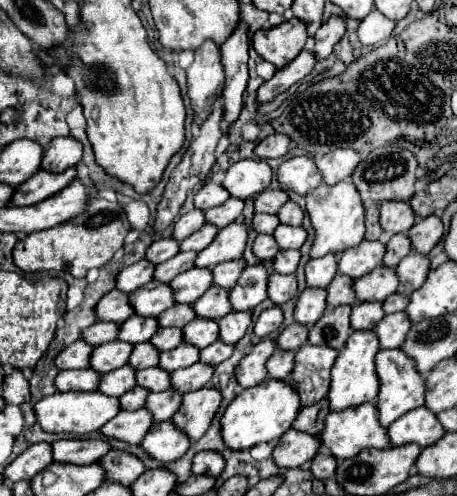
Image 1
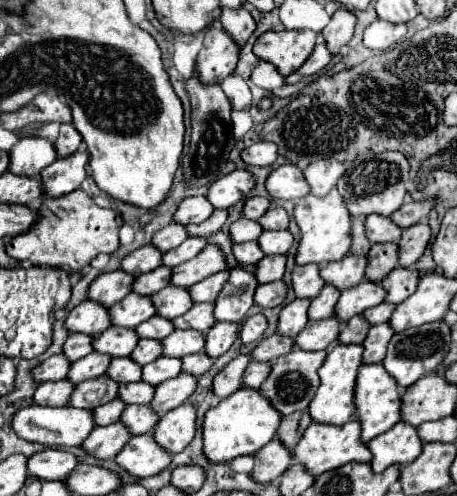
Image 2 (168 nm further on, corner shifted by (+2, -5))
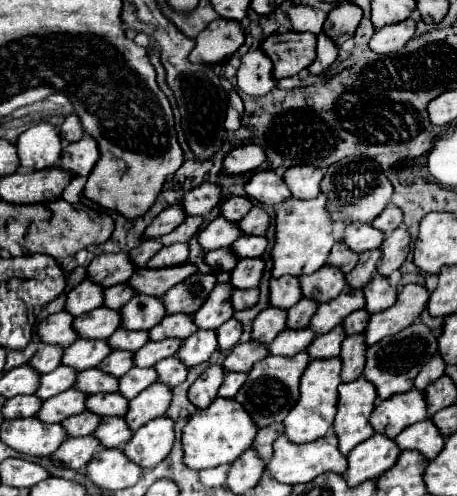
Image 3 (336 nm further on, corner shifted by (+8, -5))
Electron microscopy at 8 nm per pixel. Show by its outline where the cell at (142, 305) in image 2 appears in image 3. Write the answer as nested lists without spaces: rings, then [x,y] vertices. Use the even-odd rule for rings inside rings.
[[[106,306],[82,314],[74,322],[74,330],[80,334],[80,338],[90,340],[104,340],[112,336],[116,328],[120,328],[120,310],[108,310]]]

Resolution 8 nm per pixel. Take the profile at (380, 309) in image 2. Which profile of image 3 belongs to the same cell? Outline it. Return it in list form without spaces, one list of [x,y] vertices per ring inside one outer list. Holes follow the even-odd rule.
[[[358,310],[358,312],[352,312],[350,316],[346,316],[344,320],[344,328],[348,330],[346,334],[350,336],[350,334],[356,334],[356,332],[364,332],[366,330],[366,324],[368,324],[368,318],[370,318],[370,314],[368,314],[368,310]]]

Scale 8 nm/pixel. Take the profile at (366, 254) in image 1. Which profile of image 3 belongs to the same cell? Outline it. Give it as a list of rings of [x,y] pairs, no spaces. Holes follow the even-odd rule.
[[[322,266],[316,274],[308,274],[300,278],[302,294],[306,298],[314,298],[318,302],[326,302],[336,298],[346,288],[346,276],[338,266]]]

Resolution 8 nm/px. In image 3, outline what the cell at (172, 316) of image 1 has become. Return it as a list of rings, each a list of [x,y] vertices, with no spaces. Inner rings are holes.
[[[116,330],[110,338],[108,338],[108,344],[114,348],[114,350],[132,350],[136,352],[138,348],[142,348],[144,344],[148,342],[148,332],[146,330]]]

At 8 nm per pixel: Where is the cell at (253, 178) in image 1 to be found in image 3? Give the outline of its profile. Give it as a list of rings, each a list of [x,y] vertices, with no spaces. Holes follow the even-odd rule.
[[[204,182],[196,188],[192,188],[184,196],[184,208],[190,216],[194,216],[194,214],[206,216],[220,202],[222,202],[222,186],[218,182]]]

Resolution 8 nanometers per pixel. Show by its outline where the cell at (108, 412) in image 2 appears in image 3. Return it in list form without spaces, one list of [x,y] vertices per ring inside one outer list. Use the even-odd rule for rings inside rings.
[[[84,410],[72,418],[66,418],[62,422],[62,426],[66,428],[68,436],[88,436],[92,434],[92,430],[96,430],[96,426],[100,424],[100,416],[98,414],[92,414],[90,410]]]

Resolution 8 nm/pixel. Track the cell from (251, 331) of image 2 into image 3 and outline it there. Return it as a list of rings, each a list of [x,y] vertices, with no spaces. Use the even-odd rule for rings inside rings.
[[[230,318],[228,322],[224,322],[218,330],[218,346],[220,350],[230,350],[234,344],[238,344],[240,336],[242,336],[242,324],[236,320],[236,318]]]

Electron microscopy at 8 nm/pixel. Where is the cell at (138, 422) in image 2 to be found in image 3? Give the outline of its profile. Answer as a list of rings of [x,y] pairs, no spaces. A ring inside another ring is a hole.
[[[104,418],[94,436],[102,442],[104,448],[124,448],[128,438],[132,438],[132,430],[128,430],[124,418]]]

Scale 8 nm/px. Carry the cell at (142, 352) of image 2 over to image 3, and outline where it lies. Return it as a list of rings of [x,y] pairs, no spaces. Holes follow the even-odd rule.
[[[114,350],[108,358],[100,362],[100,370],[116,378],[124,376],[132,366],[134,366],[134,352],[128,352],[128,350]]]

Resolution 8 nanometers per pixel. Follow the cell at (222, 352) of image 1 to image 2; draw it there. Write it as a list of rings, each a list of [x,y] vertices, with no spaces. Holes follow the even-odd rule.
[[[204,352],[182,358],[182,372],[192,376],[202,376],[206,370],[210,370],[210,366],[212,366],[212,358],[206,356]]]

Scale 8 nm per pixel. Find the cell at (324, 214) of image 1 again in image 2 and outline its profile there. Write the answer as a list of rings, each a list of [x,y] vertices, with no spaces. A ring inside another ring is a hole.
[[[330,190],[330,194],[326,194],[324,198],[318,196],[304,196],[296,202],[294,206],[294,220],[300,228],[300,244],[298,244],[298,252],[296,252],[296,264],[328,264],[334,260],[340,260],[348,254],[350,250],[350,228],[352,228],[352,220],[350,214],[342,202],[342,196],[338,194],[338,190]]]

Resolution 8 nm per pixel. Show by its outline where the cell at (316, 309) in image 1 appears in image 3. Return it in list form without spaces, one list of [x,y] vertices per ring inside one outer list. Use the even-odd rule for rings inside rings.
[[[276,306],[262,310],[252,324],[252,340],[260,344],[270,344],[280,332],[286,330],[286,318],[288,310],[280,310]]]

